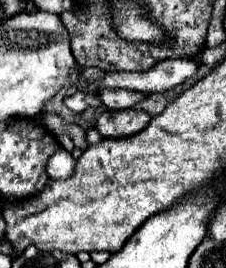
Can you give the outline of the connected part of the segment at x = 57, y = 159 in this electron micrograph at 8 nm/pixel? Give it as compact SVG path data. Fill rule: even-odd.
M59 148L49 160L47 160L47 174L49 178L53 180L63 180L63 178L69 178L73 174L73 168L75 168L75 158Z

